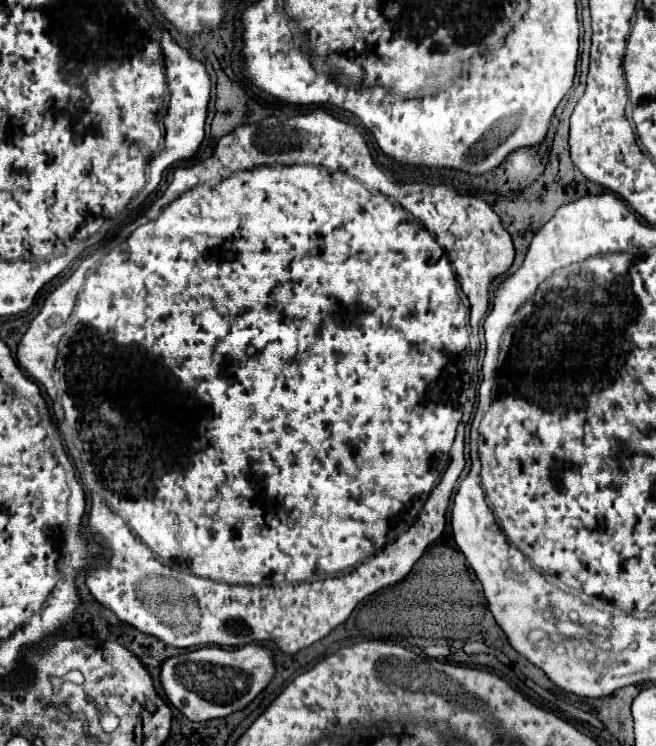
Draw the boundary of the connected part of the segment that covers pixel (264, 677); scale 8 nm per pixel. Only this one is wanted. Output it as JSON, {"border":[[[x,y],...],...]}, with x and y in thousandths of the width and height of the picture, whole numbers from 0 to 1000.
{"border":[[[395,863],[343,871],[331,866],[309,866],[276,879],[261,879],[245,890],[242,912],[255,938],[291,968],[313,968],[325,962],[346,962],[370,952],[416,909],[416,874]]]}

